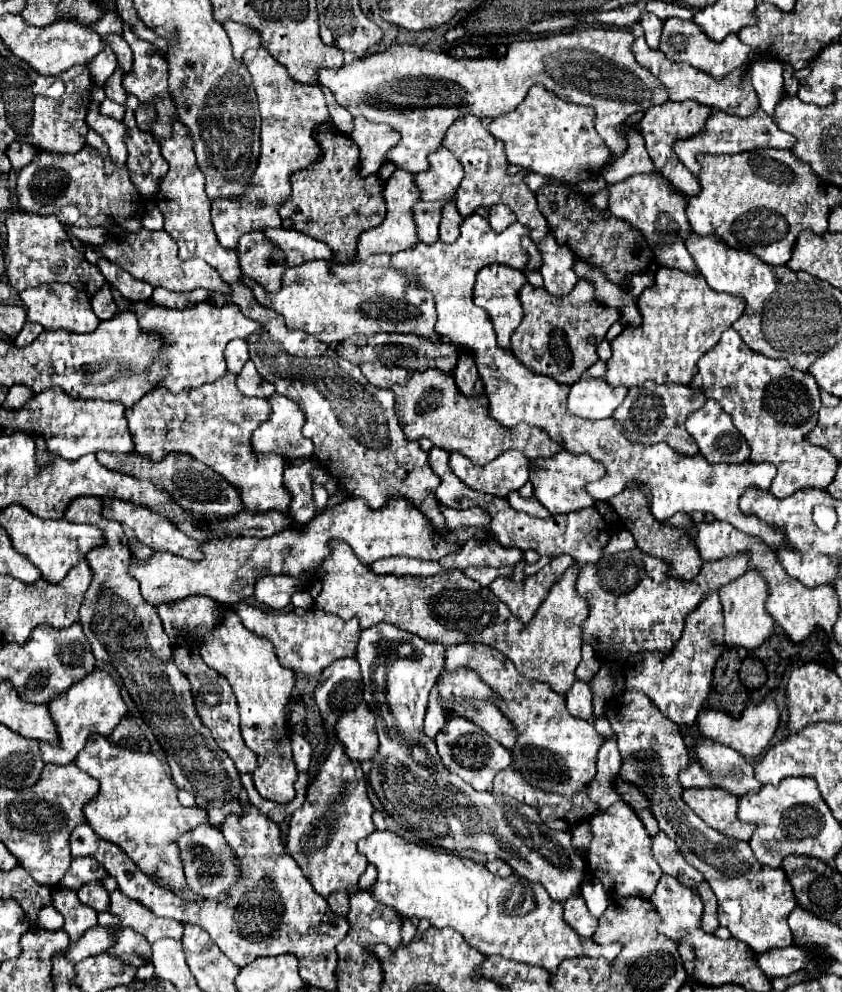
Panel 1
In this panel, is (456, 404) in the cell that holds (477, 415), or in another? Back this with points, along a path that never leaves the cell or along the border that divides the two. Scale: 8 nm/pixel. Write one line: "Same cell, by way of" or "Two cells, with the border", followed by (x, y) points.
Same cell, by way of (464, 414)

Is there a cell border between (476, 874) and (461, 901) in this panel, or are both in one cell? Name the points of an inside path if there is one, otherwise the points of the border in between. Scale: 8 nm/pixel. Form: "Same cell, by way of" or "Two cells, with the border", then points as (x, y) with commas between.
Same cell, by way of (473, 894)

